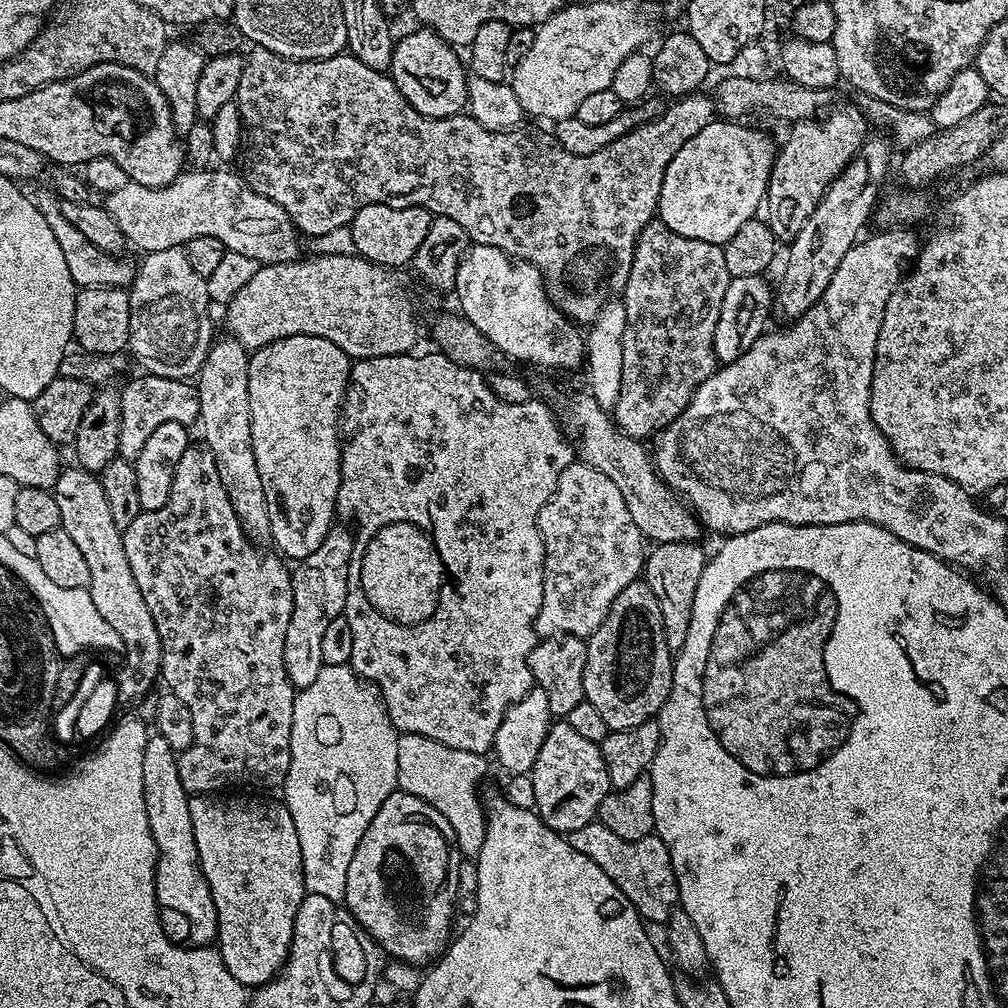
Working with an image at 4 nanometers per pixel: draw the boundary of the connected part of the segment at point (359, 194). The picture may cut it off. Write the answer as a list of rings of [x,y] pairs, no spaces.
[[[252,46],[247,49],[244,56],[244,69],[242,70],[242,78],[238,80],[238,90],[236,91],[235,104],[240,111],[240,121],[244,124],[243,139],[246,143],[242,148],[242,160],[244,156],[244,172],[242,171],[242,179],[244,183],[248,184],[258,194],[262,194],[262,198],[270,198],[270,202],[278,202],[278,206],[282,206],[282,210],[286,210],[286,214],[290,214],[290,218],[294,222],[297,233],[303,234],[304,232],[308,236],[328,236],[331,232],[336,232],[339,228],[347,229],[352,223],[354,214],[358,214],[358,210],[362,210],[362,206],[370,206],[371,204],[385,204],[391,208],[425,208],[428,212],[432,213],[433,217],[445,216],[450,218],[454,222],[458,222],[458,226],[462,226],[462,230],[466,230],[469,241],[472,244],[485,244],[486,246],[494,246],[498,250],[502,250],[507,256],[512,257],[513,261],[523,262],[525,264],[532,264],[539,270],[540,275],[544,278],[544,286],[549,298],[552,299],[552,303],[568,317],[569,320],[575,322],[580,326],[591,325],[595,320],[596,315],[602,311],[605,304],[609,303],[613,299],[615,294],[623,293],[626,282],[630,278],[630,266],[634,262],[634,250],[636,249],[636,239],[639,238],[641,230],[643,230],[649,221],[651,221],[658,212],[660,207],[660,191],[662,190],[662,178],[666,178],[666,166],[670,166],[670,158],[674,158],[674,154],[678,154],[678,150],[682,150],[682,146],[686,146],[686,142],[690,142],[690,138],[694,138],[694,134],[698,134],[698,130],[706,130],[706,126],[712,123],[714,119],[714,100],[711,95],[700,96],[704,94],[693,94],[690,96],[681,96],[673,99],[672,104],[663,109],[661,115],[657,116],[655,120],[640,124],[634,130],[630,130],[622,138],[618,138],[614,142],[610,142],[610,146],[606,146],[602,150],[598,150],[598,154],[582,154],[581,156],[575,156],[570,154],[570,150],[562,150],[562,146],[556,141],[555,135],[551,131],[543,132],[540,128],[527,128],[527,126],[521,126],[511,129],[506,132],[491,132],[486,130],[486,126],[482,126],[480,123],[472,117],[471,114],[461,114],[459,116],[447,116],[446,118],[426,118],[422,114],[418,114],[418,110],[414,110],[403,94],[398,90],[398,86],[392,80],[391,75],[388,72],[379,72],[374,70],[370,66],[366,66],[366,62],[358,62],[358,58],[354,58],[350,54],[341,54],[339,56],[331,56],[325,60],[291,60],[285,56],[279,56],[274,54],[270,50],[259,46]]]

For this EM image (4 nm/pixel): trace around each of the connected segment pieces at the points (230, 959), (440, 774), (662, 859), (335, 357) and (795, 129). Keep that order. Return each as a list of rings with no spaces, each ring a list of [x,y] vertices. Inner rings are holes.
[[[205,794],[189,795],[190,826],[194,826],[194,842],[198,846],[198,858],[202,866],[202,874],[206,874],[206,882],[210,882],[210,895],[214,897],[214,910],[218,910],[218,930],[215,943],[226,970],[238,978],[238,982],[255,990],[260,987],[260,912],[272,912],[272,904],[299,904],[302,906],[306,895],[304,871],[302,870],[302,846],[298,846],[298,830],[294,830],[294,818],[290,818],[290,810],[279,799],[251,800],[248,794]]]
[[[403,733],[398,742],[398,778],[396,787],[406,794],[422,798],[450,826],[456,835],[456,845],[461,857],[475,858],[482,850],[486,838],[488,817],[486,808],[480,805],[480,783],[488,772],[485,757],[470,750],[454,750],[437,740],[426,738],[422,734]]]
[[[593,822],[581,826],[579,830],[567,833],[566,839],[578,854],[586,854],[590,862],[602,866],[606,874],[630,898],[630,902],[638,910],[640,919],[649,925],[663,926],[668,923],[670,914],[680,903],[680,887],[674,874],[674,866],[670,862],[668,848],[653,834],[646,838],[627,840],[618,838],[614,830],[606,830],[606,826]],[[652,923],[652,924],[651,924]]]
[[[291,336],[270,342],[266,346],[255,349],[248,357],[248,393],[250,394],[250,438],[254,446],[254,462],[258,462],[258,474],[262,477],[262,490],[266,490],[266,506],[270,514],[271,543],[278,549],[281,557],[292,562],[306,559],[326,538],[326,534],[334,526],[336,516],[336,499],[340,485],[340,446],[342,433],[338,427],[342,419],[341,405],[344,403],[344,391],[348,388],[350,358],[334,342],[326,342],[326,338],[313,336]]]
[[[855,103],[844,104],[841,108],[834,109],[825,120],[820,119],[813,118],[793,123],[789,127],[792,129],[789,130],[784,144],[782,140],[779,145],[776,161],[768,179],[766,197],[766,212],[768,208],[766,223],[770,231],[776,236],[777,241],[791,242],[798,234],[798,230],[802,230],[802,226],[806,226],[806,218],[810,218],[810,214],[814,214],[814,210],[826,194],[826,190],[840,177],[840,171],[849,164],[853,156],[856,155],[856,151],[863,146],[866,139],[864,131],[869,131],[870,128],[868,119],[864,117],[864,113]]]

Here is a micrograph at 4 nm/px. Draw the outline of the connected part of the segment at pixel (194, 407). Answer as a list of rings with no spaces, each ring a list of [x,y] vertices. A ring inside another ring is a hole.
[[[139,374],[120,393],[120,450],[125,460],[135,461],[146,438],[154,434],[162,422],[178,422],[192,426],[200,419],[200,403],[195,387],[188,380],[171,380],[151,374]]]

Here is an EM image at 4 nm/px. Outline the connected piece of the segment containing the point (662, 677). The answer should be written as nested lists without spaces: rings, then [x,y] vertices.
[[[643,579],[635,580],[614,598],[602,626],[586,643],[584,698],[602,714],[609,732],[642,726],[660,713],[672,689],[674,653],[666,646],[658,598]]]

